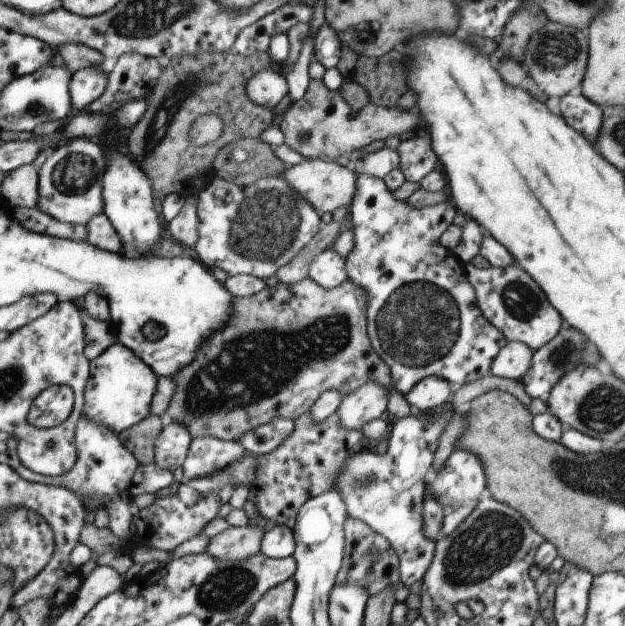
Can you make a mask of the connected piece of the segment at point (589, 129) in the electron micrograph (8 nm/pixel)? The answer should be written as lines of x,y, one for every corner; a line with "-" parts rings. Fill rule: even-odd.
564,95
559,98
559,113
577,127
577,131
585,131
589,137
597,137
601,129
602,108
593,105
580,95

